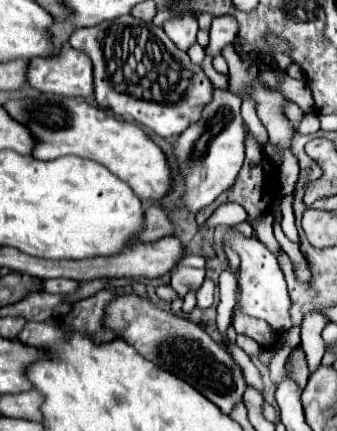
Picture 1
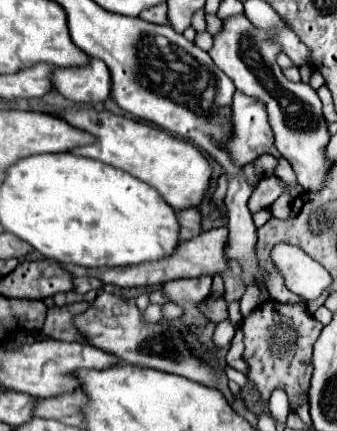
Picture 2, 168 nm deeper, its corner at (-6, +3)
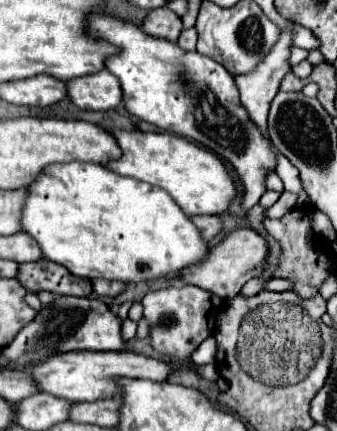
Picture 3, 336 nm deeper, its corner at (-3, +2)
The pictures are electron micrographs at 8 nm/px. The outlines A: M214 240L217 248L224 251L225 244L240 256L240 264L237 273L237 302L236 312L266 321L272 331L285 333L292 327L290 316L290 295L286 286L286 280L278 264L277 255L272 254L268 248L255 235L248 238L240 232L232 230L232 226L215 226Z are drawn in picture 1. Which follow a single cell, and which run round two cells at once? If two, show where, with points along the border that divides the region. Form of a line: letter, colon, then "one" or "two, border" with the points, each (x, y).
A: one

